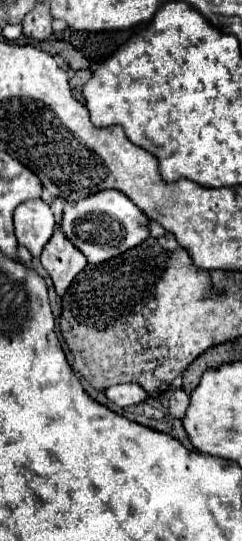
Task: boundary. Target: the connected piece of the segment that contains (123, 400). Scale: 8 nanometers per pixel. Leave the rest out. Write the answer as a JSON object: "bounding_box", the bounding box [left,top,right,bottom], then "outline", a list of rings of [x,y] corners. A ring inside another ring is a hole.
{"bounding_box":[105,382,147,406],"outline":[[[125,382],[125,384],[115,384],[115,386],[109,386],[105,390],[105,396],[117,404],[117,406],[131,406],[131,404],[139,404],[147,398],[147,392],[135,384],[135,382]]]}

